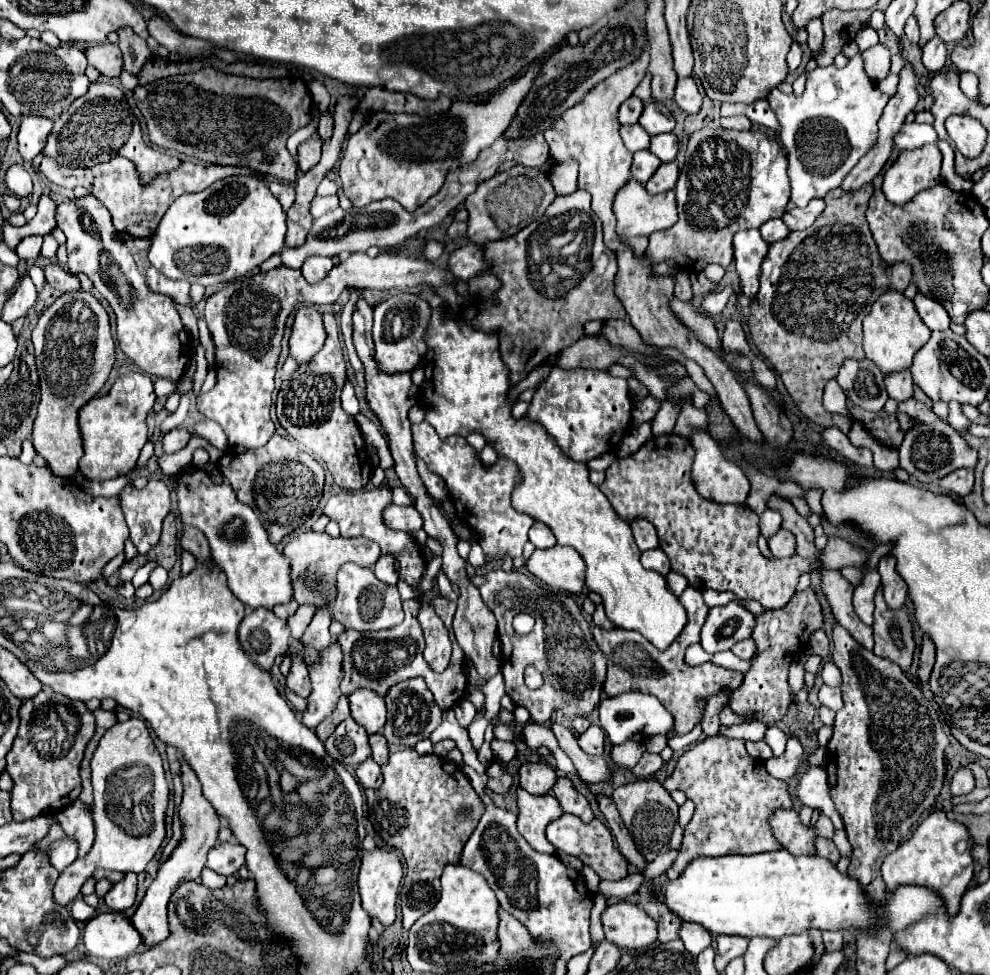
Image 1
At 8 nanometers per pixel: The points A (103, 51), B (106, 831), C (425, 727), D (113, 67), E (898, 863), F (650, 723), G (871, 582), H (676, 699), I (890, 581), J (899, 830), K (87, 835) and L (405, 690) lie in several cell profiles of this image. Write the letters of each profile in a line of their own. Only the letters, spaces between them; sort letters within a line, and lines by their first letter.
A D
B
C L
E
F
G
H
I
J
K

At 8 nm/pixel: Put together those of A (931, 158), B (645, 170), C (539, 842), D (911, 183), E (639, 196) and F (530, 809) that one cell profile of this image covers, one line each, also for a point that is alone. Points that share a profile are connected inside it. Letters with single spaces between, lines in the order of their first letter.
A D
B
C F
E

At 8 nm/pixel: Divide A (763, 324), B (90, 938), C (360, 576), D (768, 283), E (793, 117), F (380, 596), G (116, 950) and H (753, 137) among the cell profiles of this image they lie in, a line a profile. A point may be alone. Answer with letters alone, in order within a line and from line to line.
A D
B G
C F
E
H

